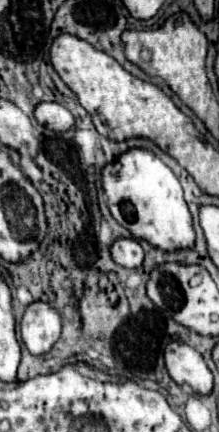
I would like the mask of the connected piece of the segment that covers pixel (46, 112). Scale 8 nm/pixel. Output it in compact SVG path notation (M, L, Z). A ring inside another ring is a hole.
M40 103L34 111L36 115L36 121L44 127L48 127L50 131L56 131L56 133L62 133L62 131L68 131L74 127L74 117L72 113L60 105L60 103Z

